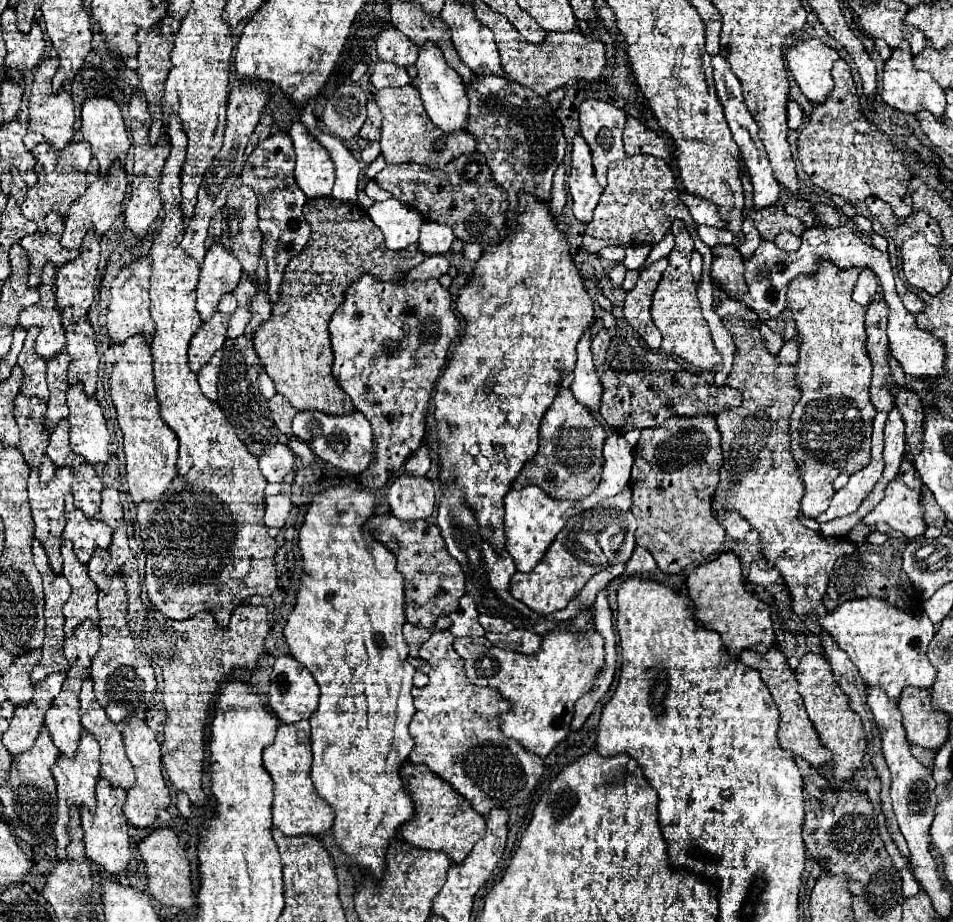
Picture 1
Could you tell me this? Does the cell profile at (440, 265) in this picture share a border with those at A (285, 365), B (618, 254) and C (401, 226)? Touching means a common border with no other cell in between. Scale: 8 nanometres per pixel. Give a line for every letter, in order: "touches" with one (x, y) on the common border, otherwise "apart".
A: touches (413, 266)
B: apart
C: apart

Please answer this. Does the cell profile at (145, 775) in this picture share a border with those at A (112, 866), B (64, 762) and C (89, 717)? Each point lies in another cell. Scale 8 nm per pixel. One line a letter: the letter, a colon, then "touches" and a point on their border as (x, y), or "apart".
A: touches (123, 810)
B: apart
C: touches (128, 760)

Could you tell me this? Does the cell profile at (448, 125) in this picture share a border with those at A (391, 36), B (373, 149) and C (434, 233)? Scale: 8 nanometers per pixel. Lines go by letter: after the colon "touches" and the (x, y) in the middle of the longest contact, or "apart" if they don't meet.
A: touches (417, 56)
B: apart
C: apart

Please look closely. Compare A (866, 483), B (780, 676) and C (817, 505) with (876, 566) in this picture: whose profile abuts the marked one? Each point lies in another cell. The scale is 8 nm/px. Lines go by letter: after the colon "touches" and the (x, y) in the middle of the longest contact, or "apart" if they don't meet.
A: apart
B: apart
C: apart

